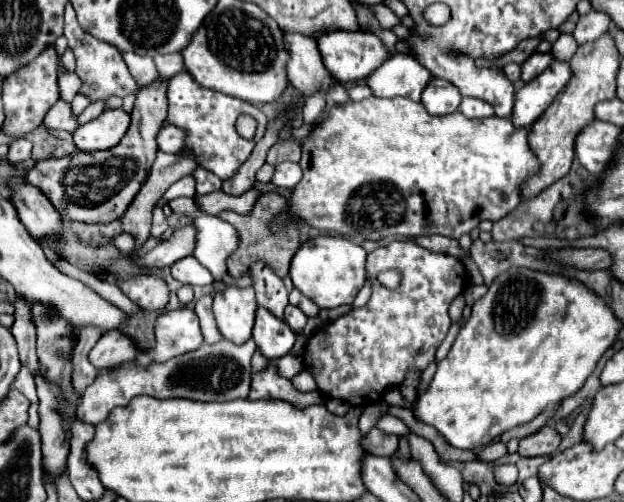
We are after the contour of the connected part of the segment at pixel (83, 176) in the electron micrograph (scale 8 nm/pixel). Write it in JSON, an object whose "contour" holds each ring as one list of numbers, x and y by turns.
{"contour":[[158,77,156,83,140,87,136,93,136,103,130,115,130,127,118,147,108,151,92,151,38,161,28,171,28,183,38,187,50,203,60,211,62,221,78,223,110,223,120,219,136,193,140,191,154,159,156,159,156,131,164,125,166,119,166,79]]}

